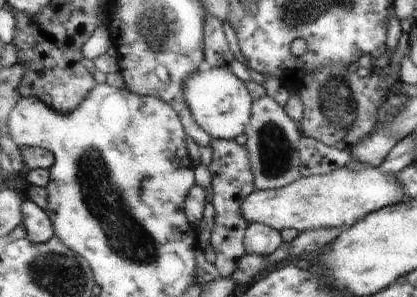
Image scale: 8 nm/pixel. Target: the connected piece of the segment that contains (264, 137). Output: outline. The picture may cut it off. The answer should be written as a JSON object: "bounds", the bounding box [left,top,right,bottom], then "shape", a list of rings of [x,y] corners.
{"bounds":[243,96,303,191],"shape":[[[265,96],[253,101],[251,118],[243,135],[246,137],[245,148],[250,160],[255,191],[277,190],[302,177],[298,142],[303,134],[299,124],[293,121],[283,111],[283,107],[279,106],[271,97]]]}

